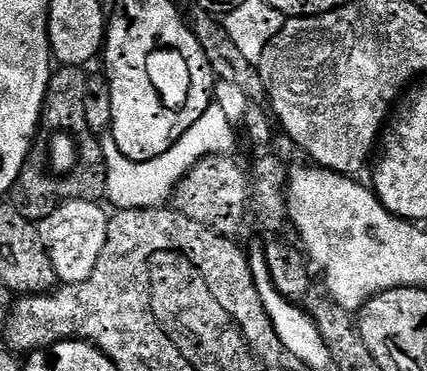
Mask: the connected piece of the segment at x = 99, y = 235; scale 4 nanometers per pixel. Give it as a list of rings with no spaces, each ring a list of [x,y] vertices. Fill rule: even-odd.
[[[69,201],[52,211],[48,219],[37,222],[38,234],[61,284],[79,285],[96,271],[96,259],[100,259],[100,251],[104,251],[110,222],[102,207],[97,201]]]

